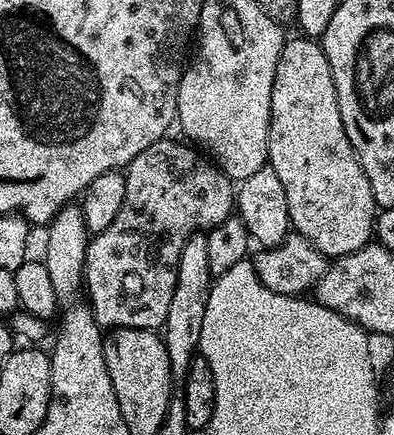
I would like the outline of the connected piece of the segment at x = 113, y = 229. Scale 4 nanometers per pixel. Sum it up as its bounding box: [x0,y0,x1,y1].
[83,137,235,331]

